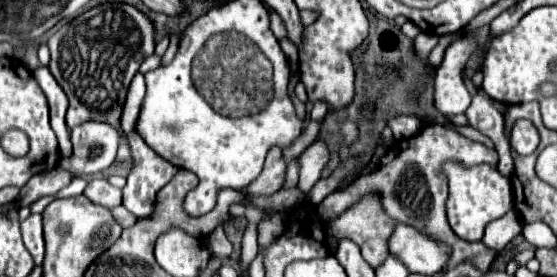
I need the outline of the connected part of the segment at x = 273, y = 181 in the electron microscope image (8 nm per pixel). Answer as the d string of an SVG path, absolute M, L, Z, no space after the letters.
M272 146L268 150L264 170L260 172L260 176L252 184L248 184L244 188L244 192L248 196L252 196L252 198L256 198L256 196L272 196L274 192L278 192L282 188L284 170L286 170L286 164L282 160L282 150L278 146Z

